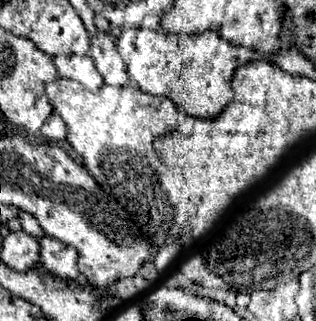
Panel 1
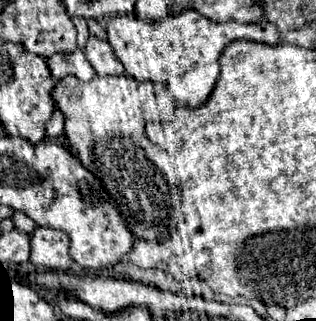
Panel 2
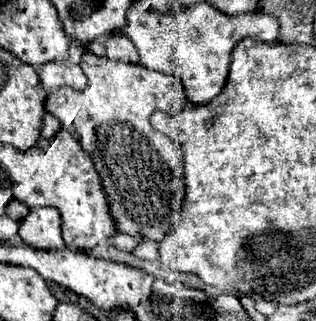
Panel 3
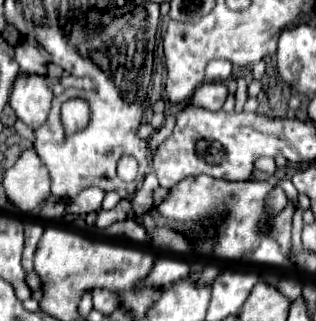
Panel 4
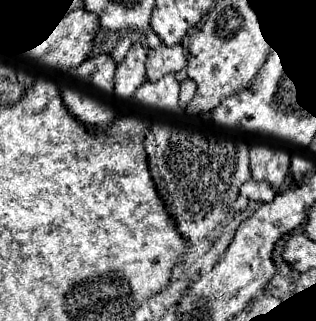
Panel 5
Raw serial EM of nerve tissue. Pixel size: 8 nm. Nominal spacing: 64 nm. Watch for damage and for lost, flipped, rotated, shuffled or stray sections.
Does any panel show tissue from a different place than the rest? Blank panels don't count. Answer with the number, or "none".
4

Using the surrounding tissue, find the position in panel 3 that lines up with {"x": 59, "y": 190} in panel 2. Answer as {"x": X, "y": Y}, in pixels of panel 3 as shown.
{"x": 59, "y": 169}

